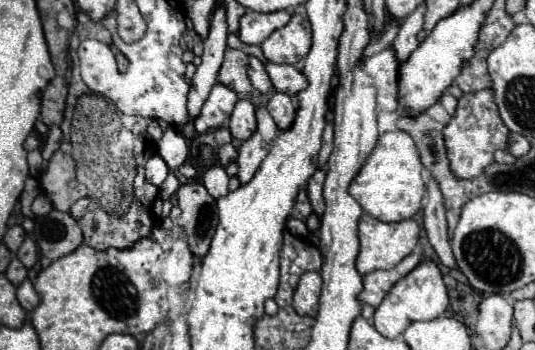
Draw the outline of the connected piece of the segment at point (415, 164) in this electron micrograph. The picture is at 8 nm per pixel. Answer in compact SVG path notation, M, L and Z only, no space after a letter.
M387 132L379 138L365 166L359 170L351 182L351 196L361 204L361 208L381 222L401 222L413 218L421 208L421 198L425 194L425 182L421 178L423 164L415 148L413 138L407 132Z

